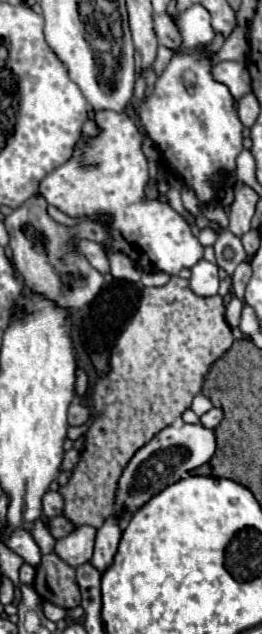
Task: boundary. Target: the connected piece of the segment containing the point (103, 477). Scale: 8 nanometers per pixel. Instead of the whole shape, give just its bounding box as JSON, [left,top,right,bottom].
[59,277,233,529]

